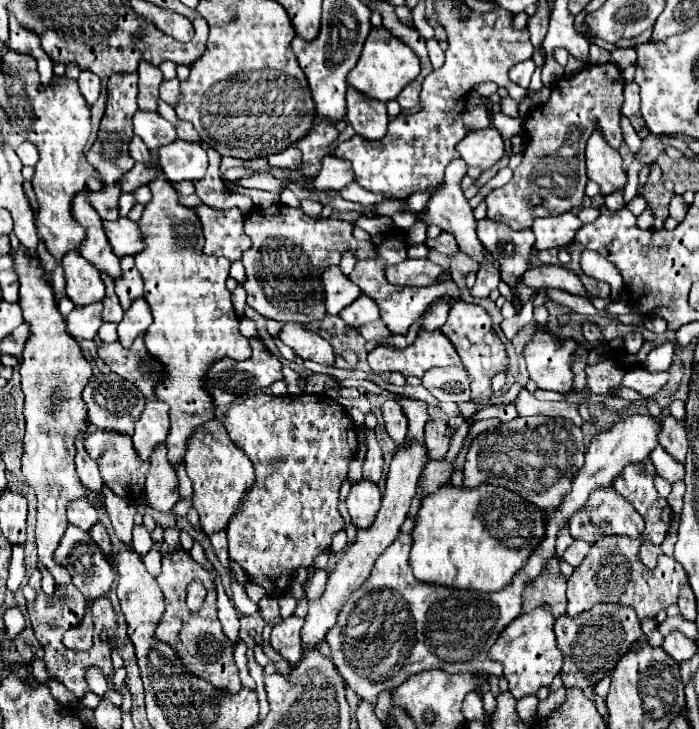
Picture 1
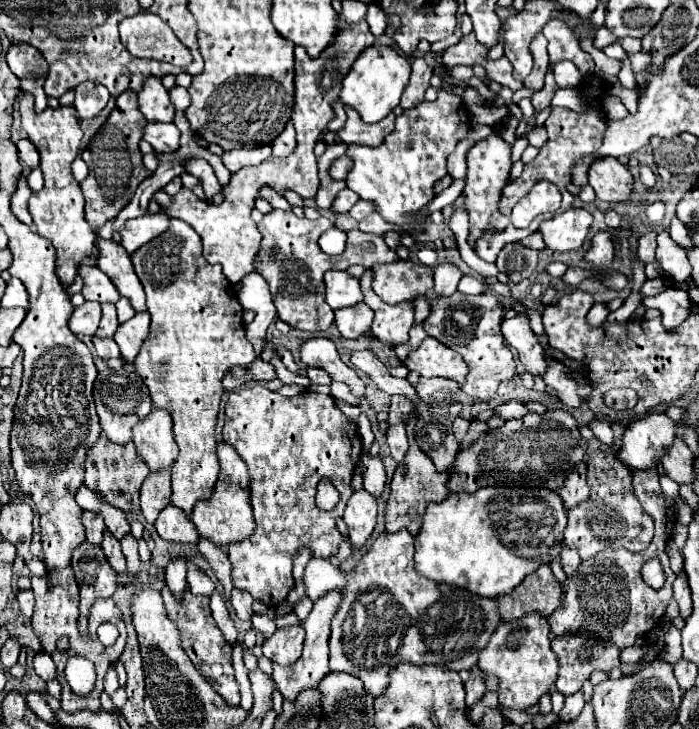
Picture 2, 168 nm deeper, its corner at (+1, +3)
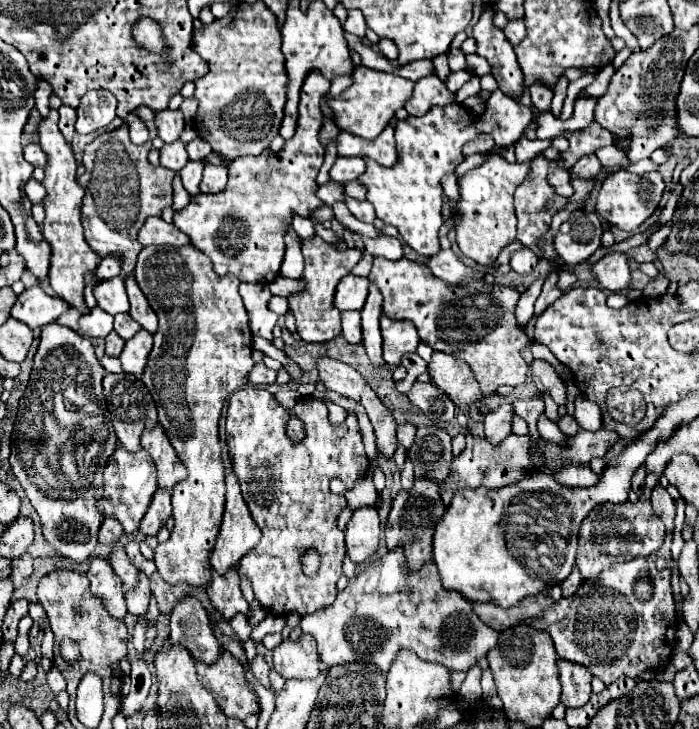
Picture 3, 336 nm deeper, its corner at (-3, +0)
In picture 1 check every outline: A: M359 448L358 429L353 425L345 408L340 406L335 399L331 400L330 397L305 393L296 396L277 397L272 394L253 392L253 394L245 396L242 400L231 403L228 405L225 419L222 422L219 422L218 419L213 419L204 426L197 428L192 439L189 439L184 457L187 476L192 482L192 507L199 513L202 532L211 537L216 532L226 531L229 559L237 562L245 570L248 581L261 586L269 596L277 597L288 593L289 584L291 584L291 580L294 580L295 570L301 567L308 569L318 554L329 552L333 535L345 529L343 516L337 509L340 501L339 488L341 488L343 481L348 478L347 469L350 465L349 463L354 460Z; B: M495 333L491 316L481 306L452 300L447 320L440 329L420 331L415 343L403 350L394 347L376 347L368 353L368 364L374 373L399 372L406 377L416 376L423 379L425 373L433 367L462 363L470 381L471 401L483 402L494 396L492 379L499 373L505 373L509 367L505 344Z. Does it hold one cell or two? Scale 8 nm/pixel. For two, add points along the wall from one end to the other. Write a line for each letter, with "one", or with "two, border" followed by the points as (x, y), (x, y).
A: two, border (222, 422), (228, 437), (252, 464), (255, 475), (254, 484), (226, 530)
B: two, border (440, 329), (452, 346), (462, 362)

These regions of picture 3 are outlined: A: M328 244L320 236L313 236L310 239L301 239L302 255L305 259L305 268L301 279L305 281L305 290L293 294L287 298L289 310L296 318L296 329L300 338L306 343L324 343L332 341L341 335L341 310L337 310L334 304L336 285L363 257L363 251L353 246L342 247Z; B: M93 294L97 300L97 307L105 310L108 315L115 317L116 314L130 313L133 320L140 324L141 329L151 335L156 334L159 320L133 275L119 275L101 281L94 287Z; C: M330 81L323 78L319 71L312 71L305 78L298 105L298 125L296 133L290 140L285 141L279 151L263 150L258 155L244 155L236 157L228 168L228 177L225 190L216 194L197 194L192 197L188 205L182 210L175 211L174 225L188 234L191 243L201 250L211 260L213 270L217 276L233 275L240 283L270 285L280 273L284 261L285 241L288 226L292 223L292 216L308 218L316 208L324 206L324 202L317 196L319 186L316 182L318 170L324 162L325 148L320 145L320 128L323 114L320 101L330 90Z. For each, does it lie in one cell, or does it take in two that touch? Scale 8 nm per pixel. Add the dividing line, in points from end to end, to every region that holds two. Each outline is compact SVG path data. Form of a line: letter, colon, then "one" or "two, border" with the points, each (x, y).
A: one
B: two, border (125, 277), (124, 284), (129, 312)
C: one

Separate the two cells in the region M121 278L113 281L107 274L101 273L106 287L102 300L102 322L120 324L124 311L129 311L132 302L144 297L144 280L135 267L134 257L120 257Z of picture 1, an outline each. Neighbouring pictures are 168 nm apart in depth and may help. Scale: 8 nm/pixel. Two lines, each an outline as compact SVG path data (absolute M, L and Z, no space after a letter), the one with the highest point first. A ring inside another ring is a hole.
M120 257L121 278L114 281L114 290L123 311L129 311L132 302L144 297L144 280L135 267L134 257Z
M101 273L101 279L106 287L105 297L102 300L102 322L120 324L124 311L114 290L114 281L107 274Z

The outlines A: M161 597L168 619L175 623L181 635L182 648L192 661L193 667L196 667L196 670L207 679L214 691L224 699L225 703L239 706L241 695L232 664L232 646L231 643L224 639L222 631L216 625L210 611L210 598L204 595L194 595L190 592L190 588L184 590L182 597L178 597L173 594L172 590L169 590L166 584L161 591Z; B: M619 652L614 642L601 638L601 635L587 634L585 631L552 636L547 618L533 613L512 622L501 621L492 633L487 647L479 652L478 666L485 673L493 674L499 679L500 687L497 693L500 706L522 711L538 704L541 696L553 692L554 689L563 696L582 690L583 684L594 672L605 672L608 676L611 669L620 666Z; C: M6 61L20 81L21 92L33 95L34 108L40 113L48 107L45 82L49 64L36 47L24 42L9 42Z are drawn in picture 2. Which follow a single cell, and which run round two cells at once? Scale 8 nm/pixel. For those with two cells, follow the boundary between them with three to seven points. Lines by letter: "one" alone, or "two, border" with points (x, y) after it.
A: one
B: two, border (552, 636), (550, 638), (550, 645), (558, 662), (554, 688)
C: one

